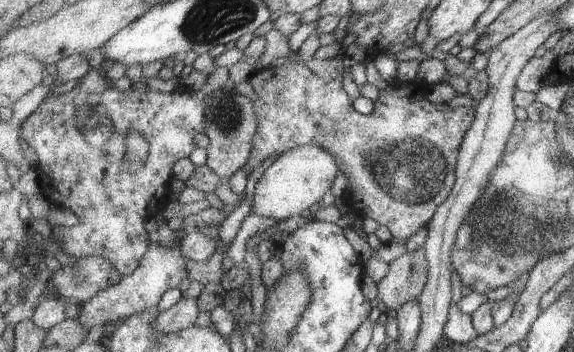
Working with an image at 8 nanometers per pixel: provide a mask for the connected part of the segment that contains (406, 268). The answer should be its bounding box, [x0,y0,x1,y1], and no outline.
[377,247,429,310]

